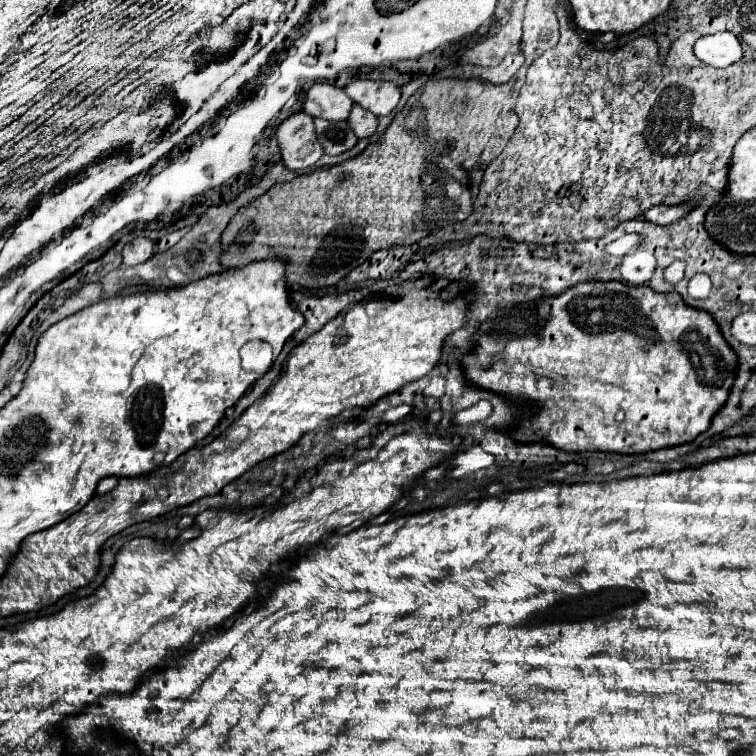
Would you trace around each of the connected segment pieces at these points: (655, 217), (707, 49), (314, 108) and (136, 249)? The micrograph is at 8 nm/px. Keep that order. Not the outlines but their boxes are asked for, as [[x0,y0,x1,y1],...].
[[642,203,692,225],[694,31,742,67],[304,83,354,121],[122,237,154,267]]

